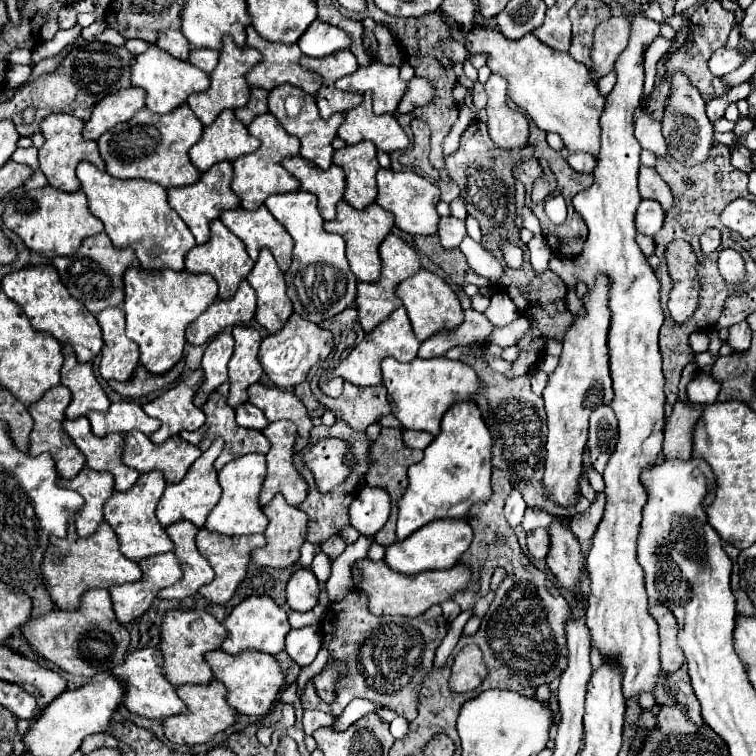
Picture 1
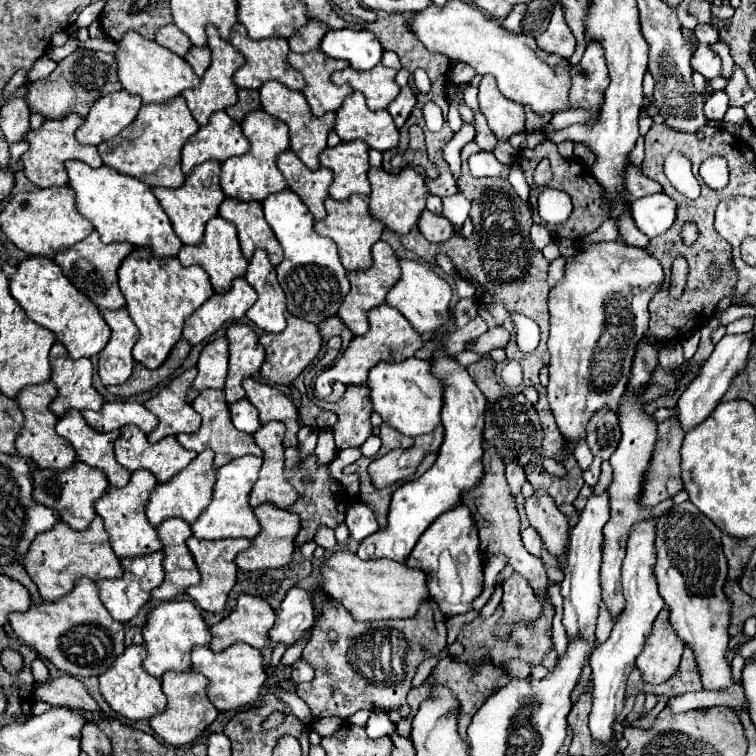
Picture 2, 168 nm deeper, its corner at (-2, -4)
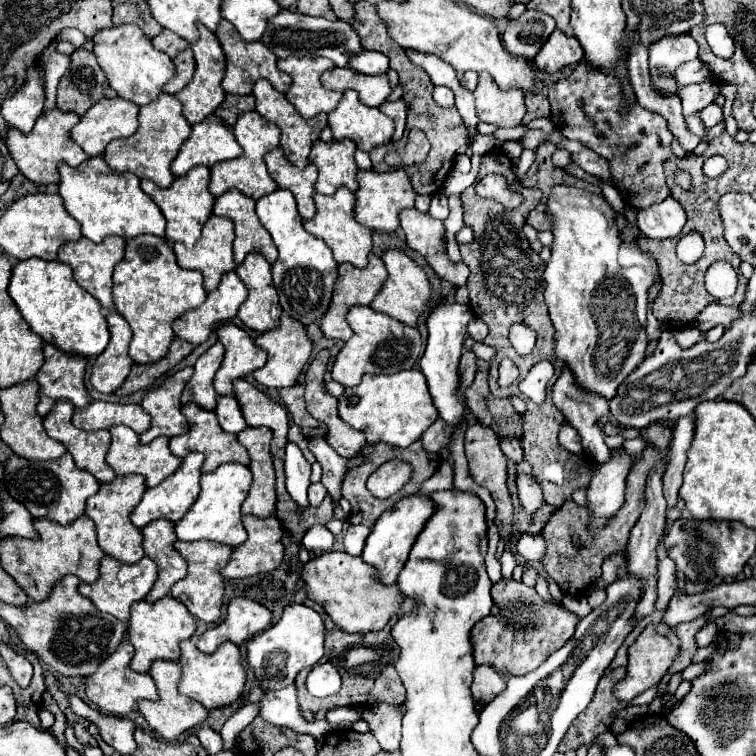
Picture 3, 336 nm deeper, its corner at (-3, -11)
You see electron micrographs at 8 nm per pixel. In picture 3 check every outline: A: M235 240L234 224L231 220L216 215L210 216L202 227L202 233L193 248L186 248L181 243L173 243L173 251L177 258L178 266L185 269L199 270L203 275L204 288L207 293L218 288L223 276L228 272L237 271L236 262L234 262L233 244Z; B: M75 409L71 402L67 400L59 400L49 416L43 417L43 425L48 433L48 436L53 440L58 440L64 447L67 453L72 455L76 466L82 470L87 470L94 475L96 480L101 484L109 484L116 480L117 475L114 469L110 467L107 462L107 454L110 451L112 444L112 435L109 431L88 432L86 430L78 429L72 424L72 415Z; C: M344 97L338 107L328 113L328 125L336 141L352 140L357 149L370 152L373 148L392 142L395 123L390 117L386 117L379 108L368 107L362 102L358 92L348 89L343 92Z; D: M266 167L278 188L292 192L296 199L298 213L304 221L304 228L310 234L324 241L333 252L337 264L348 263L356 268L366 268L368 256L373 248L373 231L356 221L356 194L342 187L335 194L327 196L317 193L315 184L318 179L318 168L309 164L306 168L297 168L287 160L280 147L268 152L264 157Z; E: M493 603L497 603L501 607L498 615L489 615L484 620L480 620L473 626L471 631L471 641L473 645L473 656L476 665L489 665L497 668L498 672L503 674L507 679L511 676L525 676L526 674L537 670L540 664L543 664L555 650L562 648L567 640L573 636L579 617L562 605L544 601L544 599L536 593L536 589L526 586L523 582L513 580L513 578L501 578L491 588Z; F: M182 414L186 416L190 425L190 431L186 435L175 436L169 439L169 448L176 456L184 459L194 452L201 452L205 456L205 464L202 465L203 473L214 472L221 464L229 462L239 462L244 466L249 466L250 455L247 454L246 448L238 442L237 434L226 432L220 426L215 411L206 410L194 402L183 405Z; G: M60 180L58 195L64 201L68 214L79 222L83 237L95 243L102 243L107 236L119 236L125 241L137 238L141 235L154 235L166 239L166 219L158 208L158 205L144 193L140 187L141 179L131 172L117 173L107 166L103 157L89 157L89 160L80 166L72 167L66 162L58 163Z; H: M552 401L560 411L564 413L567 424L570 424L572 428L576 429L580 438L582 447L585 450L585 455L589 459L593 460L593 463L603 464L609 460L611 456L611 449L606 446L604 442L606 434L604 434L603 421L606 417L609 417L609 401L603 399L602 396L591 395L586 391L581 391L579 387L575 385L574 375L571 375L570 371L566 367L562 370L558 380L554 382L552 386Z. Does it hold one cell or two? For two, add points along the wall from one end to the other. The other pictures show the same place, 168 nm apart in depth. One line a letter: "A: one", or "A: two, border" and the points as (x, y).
A: one
B: one
C: one
D: two, border (317, 193), (313, 198), (316, 212), (310, 219), (304, 221)
E: one
F: one
G: one
H: one

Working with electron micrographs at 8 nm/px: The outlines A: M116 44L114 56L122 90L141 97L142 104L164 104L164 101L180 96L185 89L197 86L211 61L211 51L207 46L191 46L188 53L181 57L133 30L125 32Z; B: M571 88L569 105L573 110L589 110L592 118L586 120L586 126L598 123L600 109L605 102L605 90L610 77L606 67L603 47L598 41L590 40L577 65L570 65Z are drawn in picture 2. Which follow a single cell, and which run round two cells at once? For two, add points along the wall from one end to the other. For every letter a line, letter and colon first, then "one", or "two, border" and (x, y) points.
A: two, border (184, 57), (189, 67), (200, 77)
B: one

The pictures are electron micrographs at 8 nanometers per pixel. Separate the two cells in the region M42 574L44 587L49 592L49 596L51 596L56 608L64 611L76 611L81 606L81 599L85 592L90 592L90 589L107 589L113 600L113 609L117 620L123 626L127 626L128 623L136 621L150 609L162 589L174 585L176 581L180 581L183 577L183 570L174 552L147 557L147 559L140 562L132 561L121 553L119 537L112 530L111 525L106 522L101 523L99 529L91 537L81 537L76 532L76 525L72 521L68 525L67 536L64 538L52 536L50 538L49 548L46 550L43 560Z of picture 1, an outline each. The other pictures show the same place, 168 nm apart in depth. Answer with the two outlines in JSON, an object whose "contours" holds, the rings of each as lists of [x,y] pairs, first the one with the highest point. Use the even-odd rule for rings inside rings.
{"contours":[[[[70,522],[67,536],[52,536],[49,548],[45,552],[42,574],[46,587],[56,608],[64,611],[76,611],[81,606],[81,599],[90,589],[109,589],[123,583],[141,581],[143,573],[138,562],[128,559],[121,553],[119,537],[111,525],[101,523],[91,537],[81,537],[76,532],[76,525]]],[[[174,552],[147,557],[147,559],[138,562],[138,565],[140,565],[141,572],[143,573],[141,581],[114,585],[114,587],[108,589],[113,600],[113,609],[115,610],[117,620],[123,626],[127,626],[128,623],[132,623],[144,615],[162,589],[174,585],[176,581],[180,581],[183,577],[183,570]]]]}

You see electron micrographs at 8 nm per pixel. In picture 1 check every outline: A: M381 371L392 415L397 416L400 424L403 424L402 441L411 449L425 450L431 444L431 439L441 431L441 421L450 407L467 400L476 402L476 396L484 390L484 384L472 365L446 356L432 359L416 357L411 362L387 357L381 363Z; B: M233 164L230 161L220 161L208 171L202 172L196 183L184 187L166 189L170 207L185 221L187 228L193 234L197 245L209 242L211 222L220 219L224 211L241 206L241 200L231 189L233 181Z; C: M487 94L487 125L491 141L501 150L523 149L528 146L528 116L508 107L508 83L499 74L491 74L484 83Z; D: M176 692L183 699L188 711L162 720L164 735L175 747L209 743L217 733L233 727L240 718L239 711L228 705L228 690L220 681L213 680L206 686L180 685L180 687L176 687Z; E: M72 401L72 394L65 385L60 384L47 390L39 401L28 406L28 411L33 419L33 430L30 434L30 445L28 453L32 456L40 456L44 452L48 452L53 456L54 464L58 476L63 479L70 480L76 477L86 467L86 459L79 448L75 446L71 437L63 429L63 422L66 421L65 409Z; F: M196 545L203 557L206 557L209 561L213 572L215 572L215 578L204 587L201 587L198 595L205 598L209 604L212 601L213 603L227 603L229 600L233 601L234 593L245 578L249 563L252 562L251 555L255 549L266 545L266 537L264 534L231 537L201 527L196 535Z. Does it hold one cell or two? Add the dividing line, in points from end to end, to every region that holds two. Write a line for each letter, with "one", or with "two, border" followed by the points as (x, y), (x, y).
A: two, border (404, 429), (424, 430), (434, 435)
B: one
C: one
D: one
E: one
F: one

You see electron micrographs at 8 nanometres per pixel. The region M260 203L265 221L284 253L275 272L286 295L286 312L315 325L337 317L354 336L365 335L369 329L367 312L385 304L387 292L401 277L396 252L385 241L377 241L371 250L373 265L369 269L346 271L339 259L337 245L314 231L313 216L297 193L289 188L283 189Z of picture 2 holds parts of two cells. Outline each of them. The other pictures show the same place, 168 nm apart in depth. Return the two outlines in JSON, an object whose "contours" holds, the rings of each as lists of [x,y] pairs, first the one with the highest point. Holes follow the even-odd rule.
{"contours":[[[[291,189],[273,193],[260,203],[265,221],[275,233],[284,253],[281,263],[275,266],[275,272],[286,295],[286,312],[315,325],[336,317],[350,289],[348,271],[339,259],[337,245],[314,231],[313,216]]],[[[383,240],[377,241],[377,243],[373,244],[371,254],[373,265],[369,269],[348,271],[349,293],[345,296],[343,304],[341,304],[340,310],[338,310],[336,315],[345,327],[350,329],[350,333],[353,333],[354,336],[365,335],[367,333],[369,329],[367,312],[369,309],[385,304],[387,292],[401,277],[399,258],[397,258],[396,252],[391,249],[388,243],[385,243]]]]}

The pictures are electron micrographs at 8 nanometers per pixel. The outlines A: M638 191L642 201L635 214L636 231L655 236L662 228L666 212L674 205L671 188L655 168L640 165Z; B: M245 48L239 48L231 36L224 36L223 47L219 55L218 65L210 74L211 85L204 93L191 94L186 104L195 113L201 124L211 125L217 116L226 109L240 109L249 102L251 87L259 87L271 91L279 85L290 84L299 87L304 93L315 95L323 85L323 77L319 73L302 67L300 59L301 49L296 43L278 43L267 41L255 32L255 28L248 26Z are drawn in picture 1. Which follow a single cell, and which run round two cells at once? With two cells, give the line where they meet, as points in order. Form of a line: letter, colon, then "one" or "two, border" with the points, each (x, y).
A: two, border (642, 199), (656, 200), (665, 212)
B: two, border (246, 46), (256, 48), (262, 55), (258, 63), (245, 75), (246, 83), (250, 87)

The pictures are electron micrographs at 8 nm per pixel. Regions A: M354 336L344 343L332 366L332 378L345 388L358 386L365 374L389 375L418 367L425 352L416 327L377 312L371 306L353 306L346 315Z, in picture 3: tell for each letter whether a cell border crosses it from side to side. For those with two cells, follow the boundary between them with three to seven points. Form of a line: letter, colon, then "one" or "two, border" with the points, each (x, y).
A: one

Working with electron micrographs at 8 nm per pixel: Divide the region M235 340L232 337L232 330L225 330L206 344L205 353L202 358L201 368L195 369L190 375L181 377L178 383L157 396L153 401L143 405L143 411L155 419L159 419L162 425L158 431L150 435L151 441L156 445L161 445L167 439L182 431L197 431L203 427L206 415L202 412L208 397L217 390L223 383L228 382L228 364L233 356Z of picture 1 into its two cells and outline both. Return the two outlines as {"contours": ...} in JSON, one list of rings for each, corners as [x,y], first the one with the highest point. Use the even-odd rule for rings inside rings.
{"contours":[[[[225,330],[206,344],[201,368],[204,378],[194,398],[195,406],[202,408],[208,397],[223,383],[228,382],[228,364],[233,356],[235,340],[232,330]]],[[[197,368],[192,371],[190,375],[186,377],[181,377],[178,383],[174,384],[168,390],[157,396],[153,401],[143,405],[143,411],[146,415],[150,415],[155,419],[159,419],[162,425],[158,431],[150,435],[151,441],[154,441],[156,445],[161,445],[167,439],[170,439],[174,435],[182,431],[197,431],[197,429],[203,427],[206,421],[206,415],[202,412],[202,408],[195,406],[194,398],[201,387],[201,382],[204,378],[202,368]]]]}

